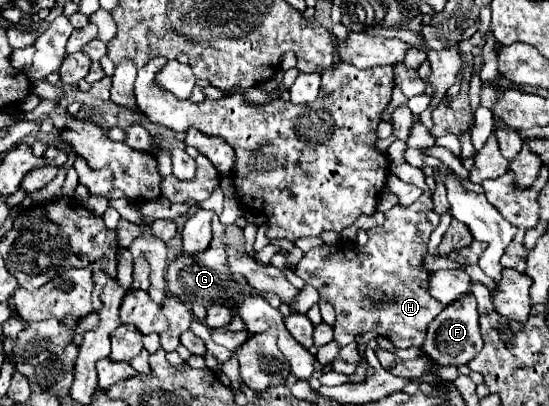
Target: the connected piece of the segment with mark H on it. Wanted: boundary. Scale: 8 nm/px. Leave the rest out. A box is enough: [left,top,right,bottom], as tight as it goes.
[295,188,443,348]

